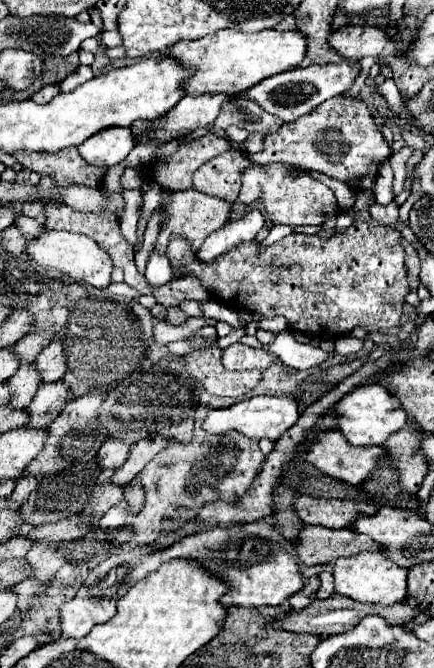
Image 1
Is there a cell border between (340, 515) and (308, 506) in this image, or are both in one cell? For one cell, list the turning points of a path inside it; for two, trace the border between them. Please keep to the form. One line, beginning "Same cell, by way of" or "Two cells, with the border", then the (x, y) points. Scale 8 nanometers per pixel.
Same cell, by way of (324, 519)

